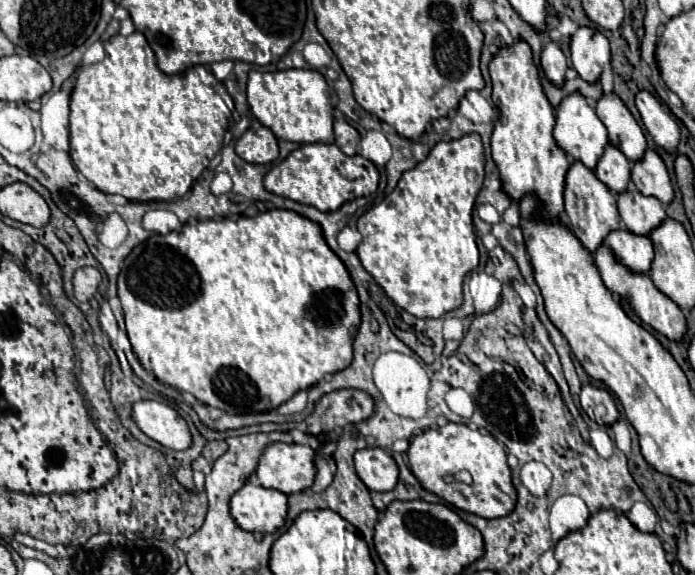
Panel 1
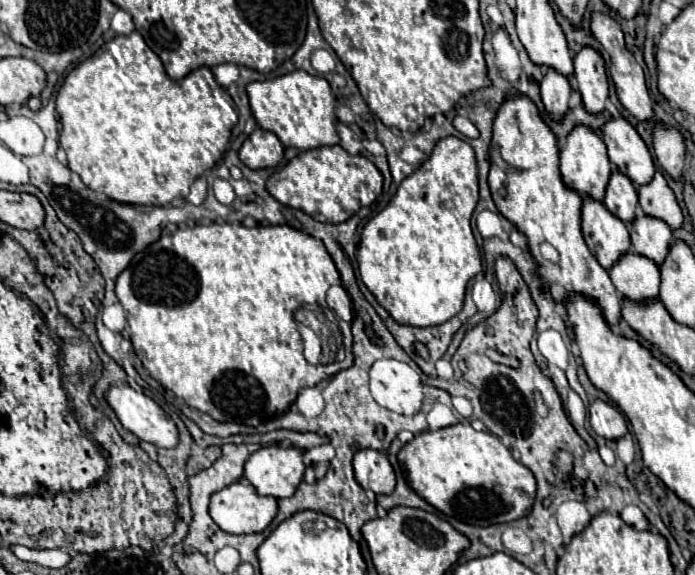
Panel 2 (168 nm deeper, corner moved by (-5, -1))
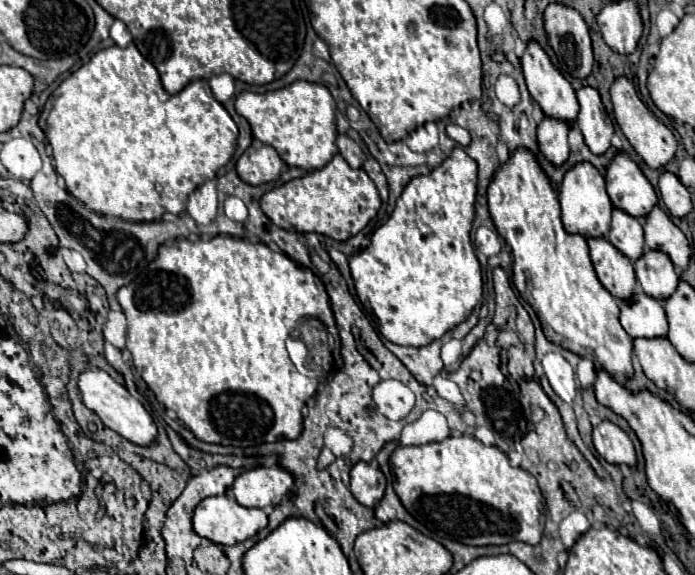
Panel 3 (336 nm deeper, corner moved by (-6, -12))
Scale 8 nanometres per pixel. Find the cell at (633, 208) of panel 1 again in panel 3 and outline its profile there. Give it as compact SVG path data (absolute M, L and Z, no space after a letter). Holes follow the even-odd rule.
M646 250L640 260L634 262L634 272L644 294L654 296L656 300L668 300L678 286L678 274L670 258L656 250Z

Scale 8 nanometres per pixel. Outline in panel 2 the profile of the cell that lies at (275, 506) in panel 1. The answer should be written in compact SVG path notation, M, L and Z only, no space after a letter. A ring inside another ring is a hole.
M233 483L211 497L209 513L227 533L261 533L277 517L277 499L261 497L253 485Z

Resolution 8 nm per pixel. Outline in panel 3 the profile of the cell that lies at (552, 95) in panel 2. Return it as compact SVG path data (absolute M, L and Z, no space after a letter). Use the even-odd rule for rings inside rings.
M544 118L538 126L538 148L548 162L562 166L568 160L568 126L562 120Z

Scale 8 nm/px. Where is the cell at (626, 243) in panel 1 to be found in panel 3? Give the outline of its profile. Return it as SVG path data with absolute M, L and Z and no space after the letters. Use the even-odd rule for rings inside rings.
M634 294L630 302L620 302L620 324L630 338L666 338L666 314L658 300Z

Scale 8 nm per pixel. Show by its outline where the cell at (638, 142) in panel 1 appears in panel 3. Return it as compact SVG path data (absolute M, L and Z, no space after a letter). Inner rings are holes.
M618 152L606 170L606 190L612 206L634 218L648 216L658 202L652 184L624 152Z

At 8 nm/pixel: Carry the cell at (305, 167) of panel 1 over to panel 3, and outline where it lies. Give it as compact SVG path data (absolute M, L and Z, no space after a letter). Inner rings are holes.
M336 154L324 168L266 192L260 198L260 208L282 230L294 230L302 234L316 232L344 242L356 236L376 216L380 208L380 196L374 182L362 168L350 168L348 162Z

